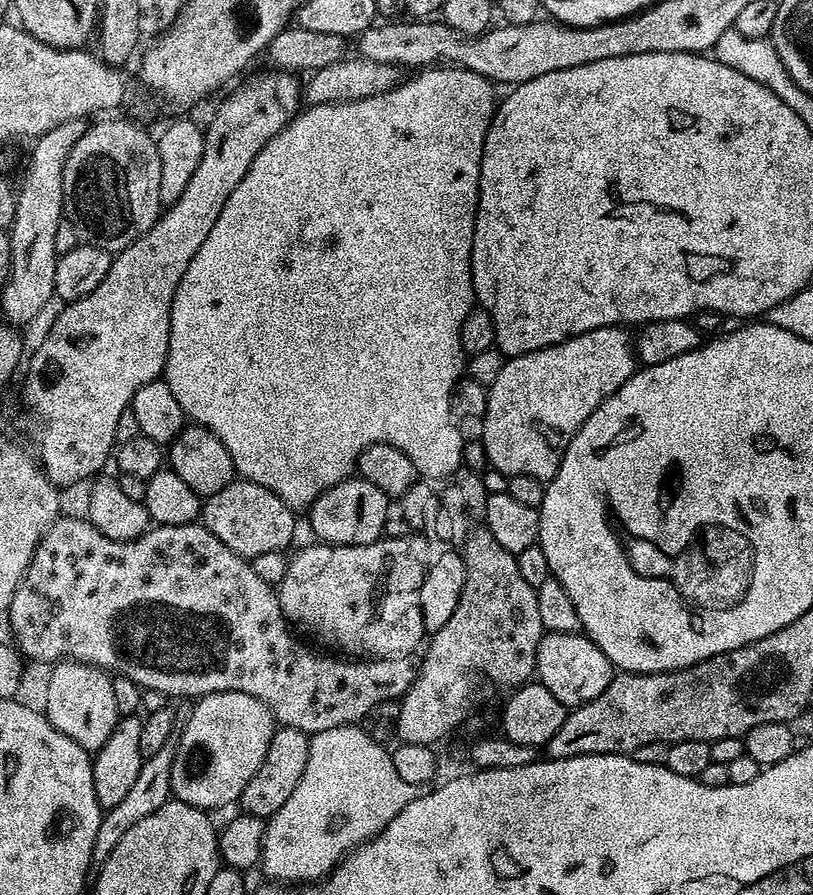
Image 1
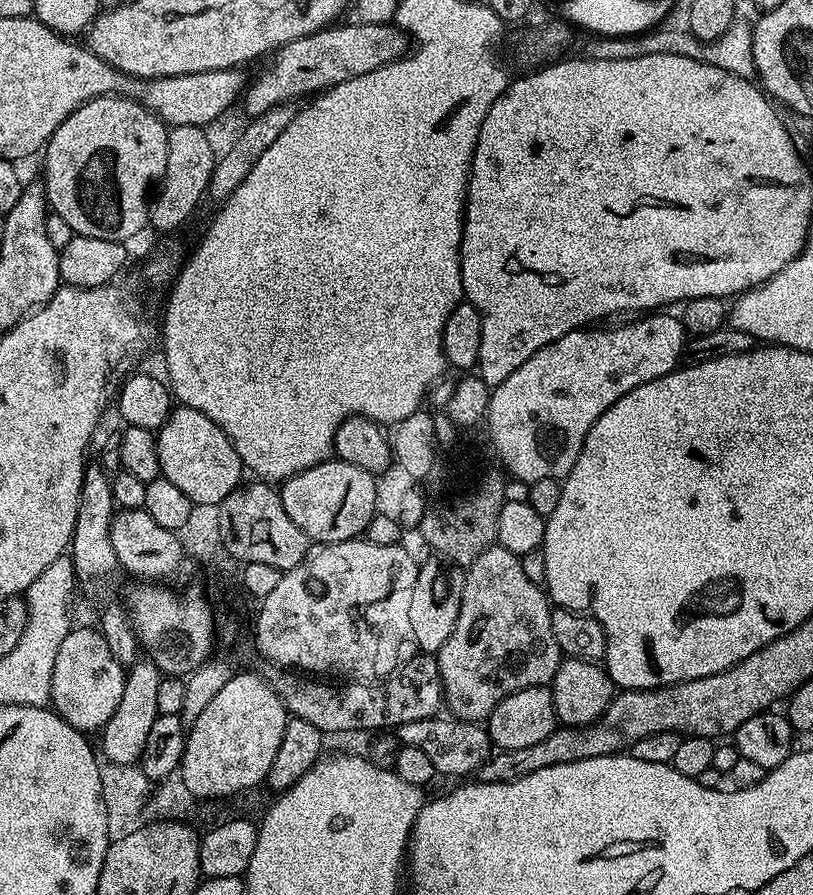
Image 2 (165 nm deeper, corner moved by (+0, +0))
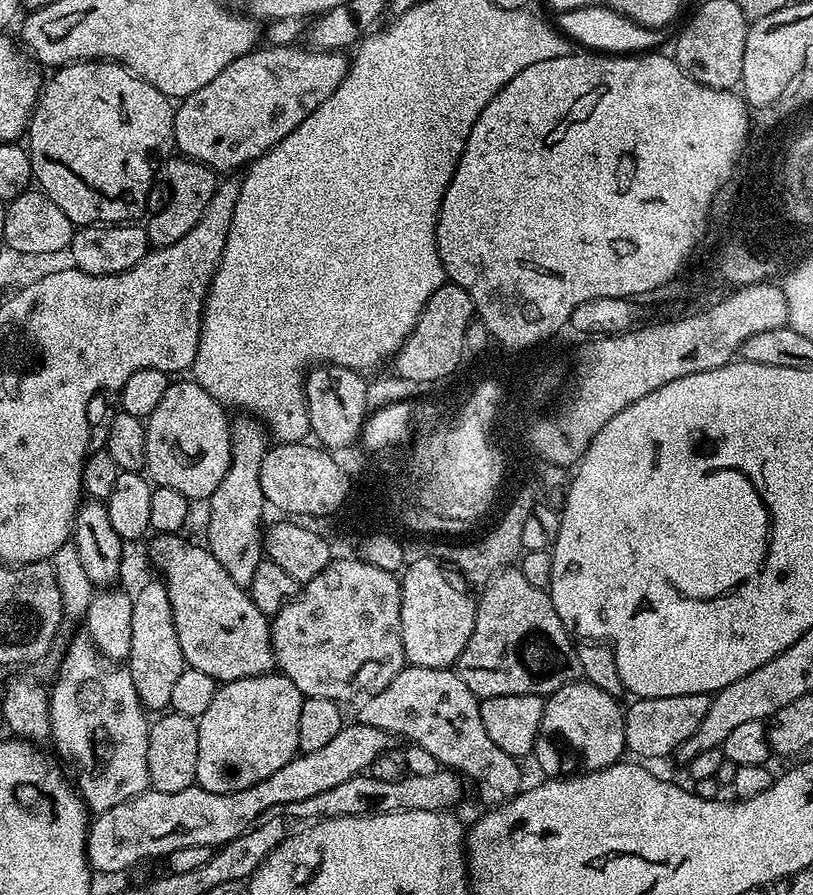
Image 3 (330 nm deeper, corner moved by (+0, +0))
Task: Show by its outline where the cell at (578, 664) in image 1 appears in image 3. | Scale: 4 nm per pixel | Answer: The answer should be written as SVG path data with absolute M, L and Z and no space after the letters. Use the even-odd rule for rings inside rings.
M583 678L562 686L544 702L534 761L548 778L563 778L608 768L625 755L624 708L617 697Z

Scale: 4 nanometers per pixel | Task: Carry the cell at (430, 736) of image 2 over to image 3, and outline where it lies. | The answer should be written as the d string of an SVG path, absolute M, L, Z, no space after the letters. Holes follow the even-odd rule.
M359 722L345 723L343 728L334 734L334 739L327 746L321 746L313 752L300 752L282 770L270 774L270 778L262 778L254 786L246 786L246 790L218 794L199 786L186 790L178 790L174 794L149 790L139 792L132 800L120 803L110 810L99 813L91 821L88 830L88 866L93 873L124 872L135 866L139 860L152 860L155 856L167 857L169 852L182 850L182 846L206 846L217 849L221 844L229 844L238 834L252 827L263 812L272 808L283 808L290 802L302 802L302 798L314 798L314 794L322 794L322 790L330 790L330 786L339 786L349 778L367 773L371 764L379 755L390 748L389 733L378 730L369 724Z

